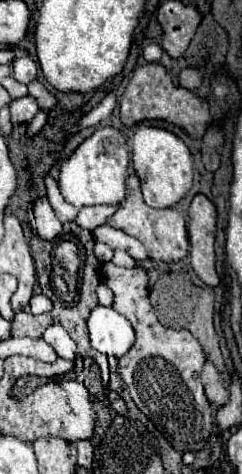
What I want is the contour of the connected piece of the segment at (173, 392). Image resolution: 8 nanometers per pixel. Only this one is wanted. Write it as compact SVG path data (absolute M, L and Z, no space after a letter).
M110 261L104 263L102 275L104 283L114 291L112 307L136 329L134 347L120 357L120 375L130 391L130 397L176 451L202 451L214 429L214 419L210 401L200 381L206 357L198 339L190 331L174 331L158 323L148 301L148 275L142 267L126 269Z

